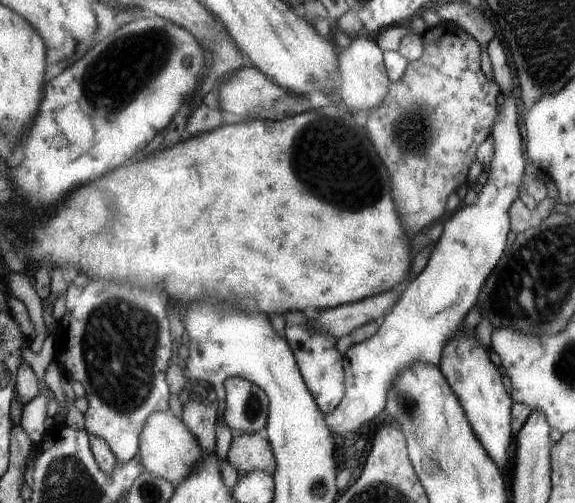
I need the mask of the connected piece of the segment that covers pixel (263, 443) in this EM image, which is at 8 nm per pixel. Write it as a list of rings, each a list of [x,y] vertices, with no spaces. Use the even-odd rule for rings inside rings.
[[[241,433],[231,441],[227,457],[231,467],[239,475],[248,474],[255,470],[263,470],[274,474],[278,469],[274,447],[264,434]]]

